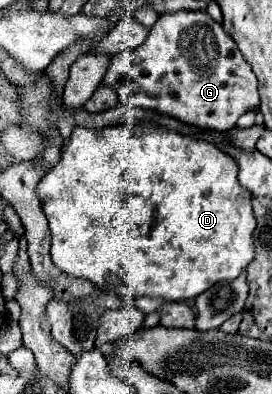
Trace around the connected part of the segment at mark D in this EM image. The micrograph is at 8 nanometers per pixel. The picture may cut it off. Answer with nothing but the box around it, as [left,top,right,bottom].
[38,124,256,302]

